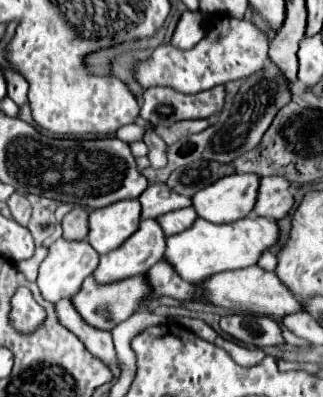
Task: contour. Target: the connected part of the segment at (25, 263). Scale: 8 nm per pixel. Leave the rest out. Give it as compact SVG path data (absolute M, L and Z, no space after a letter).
M38 247L34 251L34 255L30 259L22 259L22 261L16 261L16 269L26 275L28 281L36 281L36 275L38 275L38 265L42 263L42 259L46 257L48 249L46 247Z

